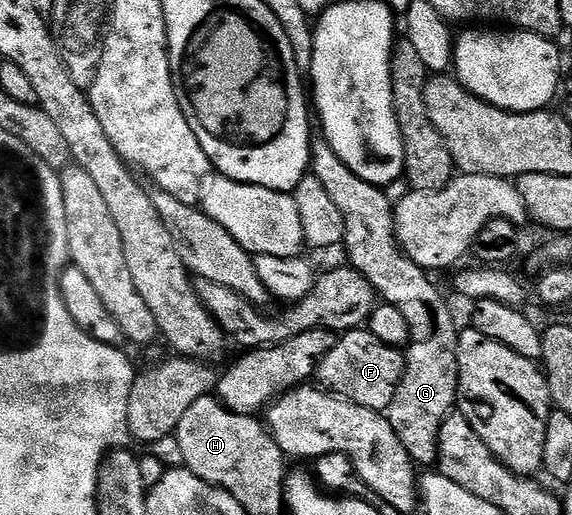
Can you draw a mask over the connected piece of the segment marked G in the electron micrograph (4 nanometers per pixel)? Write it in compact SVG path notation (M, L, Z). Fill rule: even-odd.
M331 151L316 161L314 175L324 183L330 199L344 216L343 248L348 248L347 264L376 288L377 294L406 319L411 344L404 358L404 374L398 391L386 410L394 435L412 456L417 466L437 464L438 435L442 423L458 401L460 372L456 369L456 351L460 346L460 329L448 310L448 301L436 290L429 274L404 256L396 240L394 209L388 206L383 188L359 179Z

